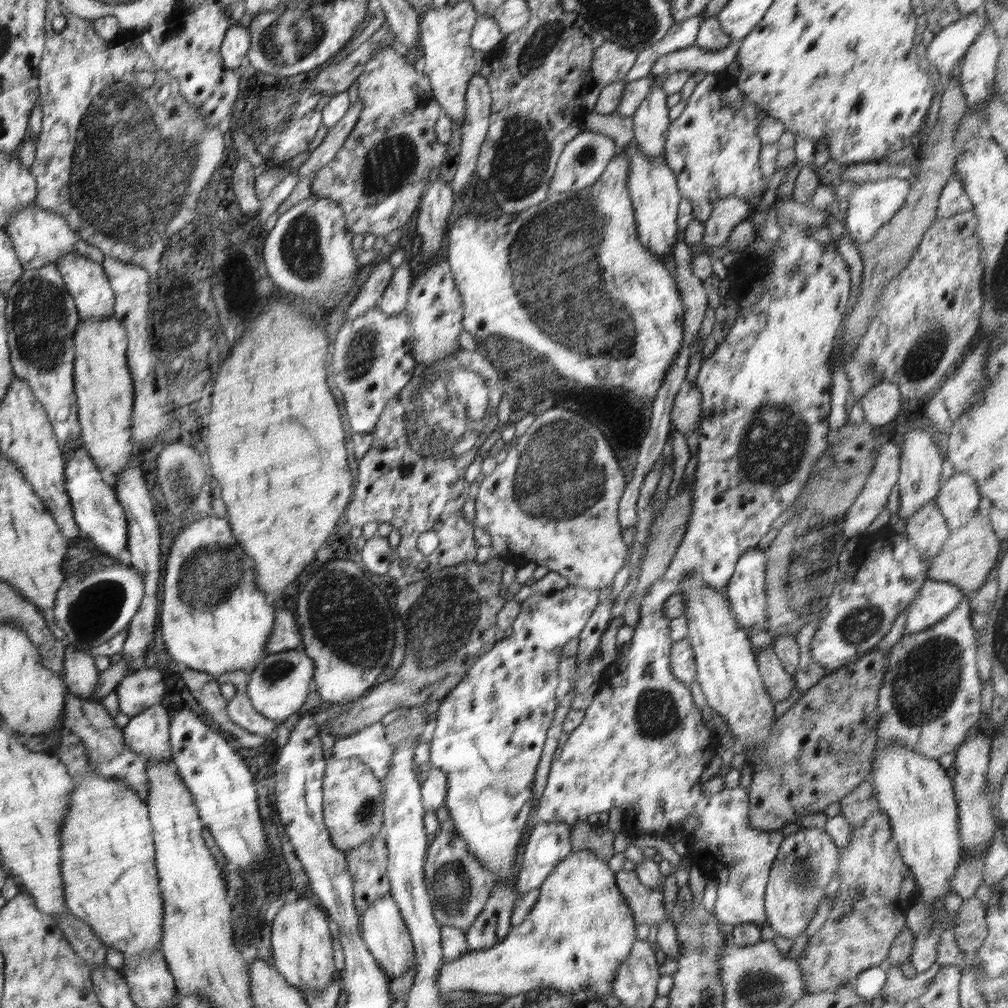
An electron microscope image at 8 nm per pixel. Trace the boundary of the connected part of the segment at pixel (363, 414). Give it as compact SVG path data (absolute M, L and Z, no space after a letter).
M373 306L363 316L346 321L336 340L331 338L332 382L344 396L344 412L353 433L371 433L388 401L413 377L416 360L412 356L411 334L404 314L388 316Z

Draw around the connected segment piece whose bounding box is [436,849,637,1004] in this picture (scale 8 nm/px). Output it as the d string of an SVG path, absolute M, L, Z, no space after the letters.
M578 849L578 851L570 851L570 854L560 861L554 870L546 877L546 880L539 886L539 897L536 900L536 904L532 906L532 910L526 914L522 924L518 924L516 928L511 928L510 932L506 935L506 938L487 948L483 951L468 951L468 953L452 960L444 961L438 969L438 977L436 977L437 988L440 992L445 995L446 992L450 991L475 991L478 993L500 993L504 994L506 997L515 996L518 993L528 993L536 987L540 987L542 990L548 990L549 988L554 988L556 992L562 992L563 996L570 996L576 1004L586 1004L590 1001L601 1000L601 997L605 997L606 994L612 995L611 986L614 977L616 977L616 969L620 962L624 961L626 955L630 953L630 949L634 946L636 939L636 929L637 925L634 922L632 912L626 904L625 898L619 891L616 884L616 879L614 876L615 872L612 872L608 868L607 862L600 860L588 849Z

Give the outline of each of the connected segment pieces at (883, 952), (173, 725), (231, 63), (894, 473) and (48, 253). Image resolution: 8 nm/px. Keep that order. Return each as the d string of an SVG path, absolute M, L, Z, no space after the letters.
M880 809L874 810L862 826L853 827L850 832L850 842L844 850L840 852L840 860L838 860L836 878L840 878L840 885L836 893L832 895L834 907L830 908L828 918L820 930L808 937L808 944L796 959L802 969L802 979L806 981L807 991L812 994L846 987L848 982L855 980L867 968L883 966L894 939L907 926L910 894L915 893L916 880L910 868L902 862L888 815Z
M192 709L174 711L169 728L169 746L177 772L193 795L201 823L210 830L230 867L239 871L262 866L270 845L258 812L257 788L243 753L238 752L205 716Z
M233 22L221 45L222 66L233 71L240 67L242 59L248 55L250 44L251 37L247 28Z
M887 441L881 445L878 459L876 459L876 464L868 476L868 481L865 482L864 488L862 488L860 494L858 494L858 498L854 500L854 504L852 504L845 515L843 536L845 536L847 540L849 538L860 537L862 532L872 524L872 521L874 521L878 514L886 507L889 498L895 496L900 461L901 449L897 443Z
M35 201L28 203L16 215L10 215L10 219L6 219L4 229L13 239L13 247L17 251L18 260L24 265L24 269L36 270L56 262L58 258L72 252L76 252L76 255L90 257L92 261L100 264L103 264L105 258L101 248L82 240L78 236L78 232L74 232L66 217L36 205Z

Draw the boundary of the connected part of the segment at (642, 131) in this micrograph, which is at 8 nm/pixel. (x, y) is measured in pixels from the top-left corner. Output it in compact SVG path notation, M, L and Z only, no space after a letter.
M652 76L654 85L644 101L638 106L633 118L633 139L640 151L650 159L664 155L666 133L670 128L667 95L662 89L665 78Z

